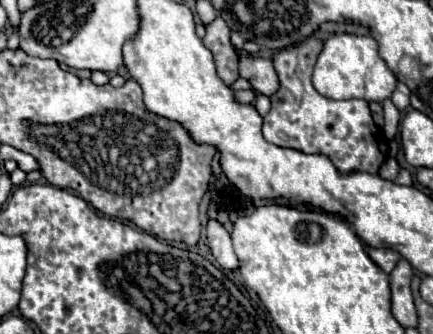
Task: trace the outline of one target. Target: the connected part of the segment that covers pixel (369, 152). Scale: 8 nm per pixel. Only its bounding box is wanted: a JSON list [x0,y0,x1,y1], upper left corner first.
[264,38,388,174]

